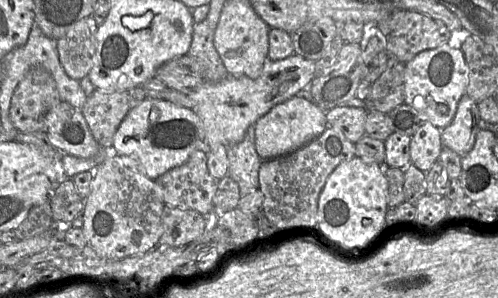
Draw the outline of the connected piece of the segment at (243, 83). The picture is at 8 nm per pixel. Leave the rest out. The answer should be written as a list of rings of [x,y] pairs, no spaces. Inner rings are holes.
[[[293,54],[285,59],[266,59],[257,79],[228,76],[215,83],[204,83],[194,90],[194,110],[199,116],[205,142],[214,145],[233,145],[245,137],[248,127],[269,112],[275,105],[306,92],[316,76],[316,61]]]

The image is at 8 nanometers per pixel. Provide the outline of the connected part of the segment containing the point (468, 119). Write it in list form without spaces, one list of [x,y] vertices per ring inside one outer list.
[[[466,93],[458,102],[452,122],[441,130],[442,145],[463,157],[475,143],[480,120],[477,103]]]

